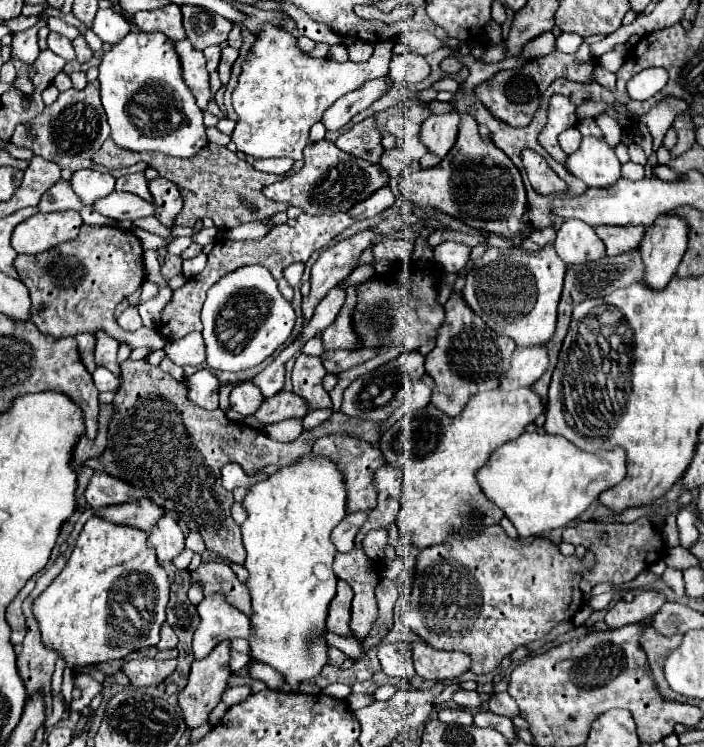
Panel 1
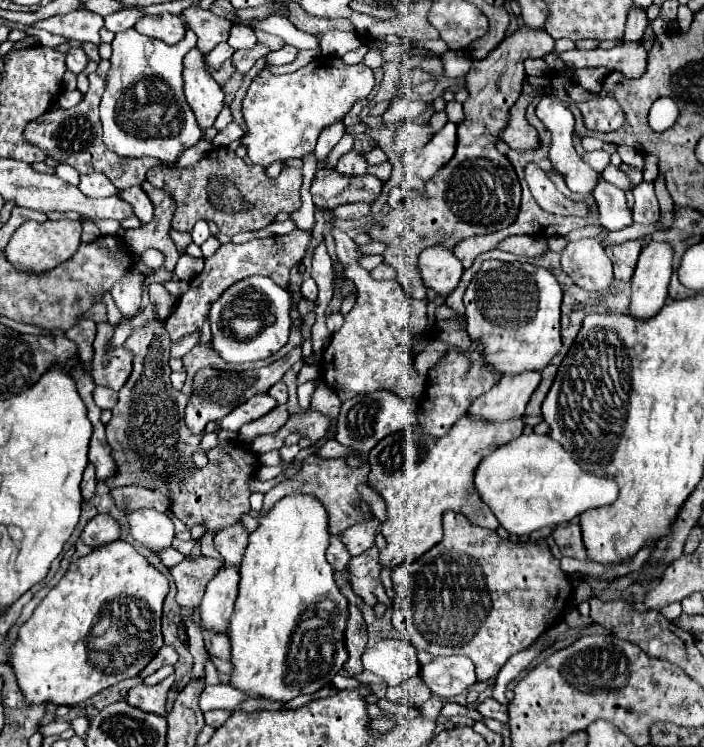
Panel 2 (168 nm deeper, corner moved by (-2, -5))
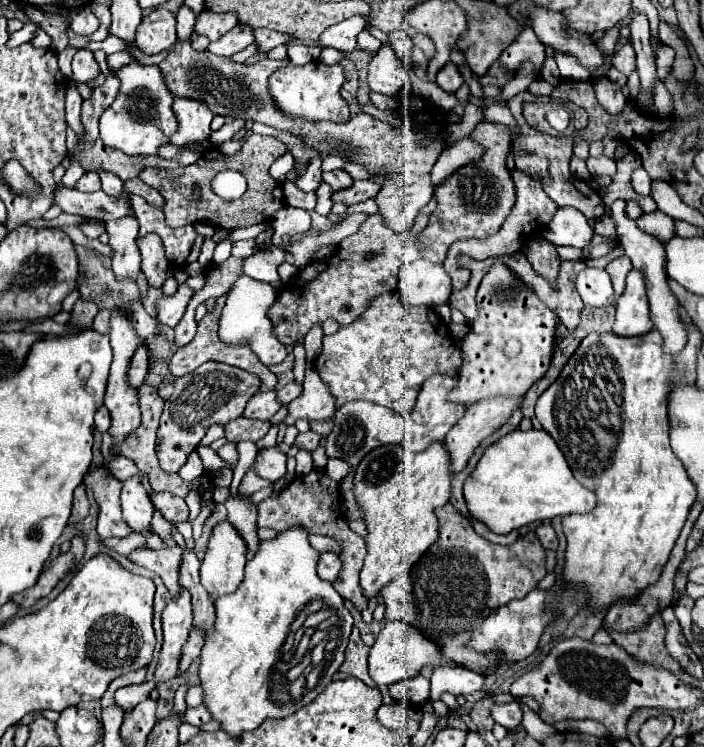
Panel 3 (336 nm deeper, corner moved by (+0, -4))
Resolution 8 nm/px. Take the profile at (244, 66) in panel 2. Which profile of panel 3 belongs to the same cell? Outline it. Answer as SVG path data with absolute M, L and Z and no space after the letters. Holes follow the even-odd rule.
M255 28L255 40L259 44L259 52L269 52L271 48L279 46L279 44L287 44L291 38L291 34L279 34L267 28Z

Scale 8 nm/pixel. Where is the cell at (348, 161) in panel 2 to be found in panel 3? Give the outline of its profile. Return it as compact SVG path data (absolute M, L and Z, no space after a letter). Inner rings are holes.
M331 170L331 172L325 172L323 174L323 182L329 184L333 190L343 190L347 186L351 186L351 176L343 170Z

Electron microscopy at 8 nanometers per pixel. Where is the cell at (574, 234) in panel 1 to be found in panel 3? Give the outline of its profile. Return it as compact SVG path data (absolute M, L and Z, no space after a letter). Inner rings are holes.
M585 268L583 272L579 272L577 290L585 306L591 306L591 308L605 308L615 302L611 278L601 268Z

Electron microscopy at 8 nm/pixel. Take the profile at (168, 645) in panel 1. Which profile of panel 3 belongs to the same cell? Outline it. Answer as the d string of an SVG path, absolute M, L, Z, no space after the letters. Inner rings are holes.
M145 668L141 670L135 670L135 672L127 672L119 678L115 678L111 684L109 684L109 692L115 692L117 688L123 688L127 684L141 684L145 680Z

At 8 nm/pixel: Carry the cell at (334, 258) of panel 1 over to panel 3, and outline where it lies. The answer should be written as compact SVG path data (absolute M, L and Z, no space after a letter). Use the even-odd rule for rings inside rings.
M205 362L191 374L175 378L173 386L175 390L169 396L169 400L165 400L165 408L157 430L159 466L169 474L179 472L179 468L187 462L187 456L195 450L199 440L209 430L209 426L223 426L229 420L239 418L243 414L247 400L259 390L259 378L229 364Z

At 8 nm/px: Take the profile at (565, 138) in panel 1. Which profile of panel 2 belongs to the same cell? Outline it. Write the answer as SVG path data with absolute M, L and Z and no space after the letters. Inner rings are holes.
M591 151L591 153L583 153L581 157L589 167L593 167L597 173L601 173L607 165L609 165L609 153L607 151Z

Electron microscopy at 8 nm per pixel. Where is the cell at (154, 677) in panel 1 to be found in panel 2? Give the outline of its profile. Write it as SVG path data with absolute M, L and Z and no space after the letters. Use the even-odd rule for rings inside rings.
M169 675L167 679L163 679L157 685L145 685L145 683L135 685L127 695L127 703L143 711L165 715L165 699L167 699L167 691L173 685L173 679L175 675Z

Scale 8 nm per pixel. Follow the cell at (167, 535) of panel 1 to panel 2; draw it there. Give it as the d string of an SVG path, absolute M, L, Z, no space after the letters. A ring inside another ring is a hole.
M139 509L129 513L127 521L133 539L143 543L147 549L159 553L171 547L175 537L175 525L169 515L153 509Z

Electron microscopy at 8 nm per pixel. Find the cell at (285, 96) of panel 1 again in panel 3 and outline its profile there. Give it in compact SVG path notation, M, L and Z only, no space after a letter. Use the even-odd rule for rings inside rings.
M309 62L305 66L287 64L275 70L269 78L269 92L275 98L275 104L287 116L303 116L307 120L331 120L331 122L347 122L349 108L341 98L339 90L345 82L341 66L327 66L323 62Z

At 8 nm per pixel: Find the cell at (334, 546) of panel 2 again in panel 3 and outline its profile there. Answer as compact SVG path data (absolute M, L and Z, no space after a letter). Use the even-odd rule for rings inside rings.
M325 552L319 556L319 566L317 566L317 574L319 578L327 580L327 582L333 582L337 578L341 570L341 560L337 554L331 554L331 552Z

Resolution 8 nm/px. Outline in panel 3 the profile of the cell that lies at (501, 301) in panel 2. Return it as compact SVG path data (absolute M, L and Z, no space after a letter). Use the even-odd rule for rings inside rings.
M495 264L483 278L477 292L477 306L479 318L473 322L471 332L461 342L463 366L455 390L451 390L449 394L451 404L471 406L475 402L497 396L523 396L531 388L531 384L543 378L551 364L551 350L555 344L555 328L559 318L537 298L537 294L533 294L523 282L519 282L505 264Z

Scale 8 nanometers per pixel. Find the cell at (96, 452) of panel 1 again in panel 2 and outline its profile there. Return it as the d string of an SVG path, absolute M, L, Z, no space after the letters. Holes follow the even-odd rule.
M89 463L85 467L85 473L83 473L83 481L81 481L81 493L83 493L83 499L89 501L93 495L95 495L95 485L97 485L97 477L95 477L95 467Z

